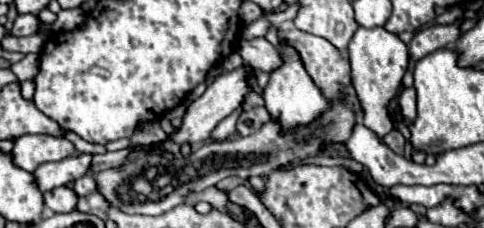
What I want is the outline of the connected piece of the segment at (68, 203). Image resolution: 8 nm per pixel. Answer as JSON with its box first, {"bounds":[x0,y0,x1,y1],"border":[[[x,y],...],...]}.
{"bounds":[45,186,77,212],"border":[[[59,186],[45,194],[45,206],[53,212],[71,212],[77,206],[77,194],[71,186]]]}

